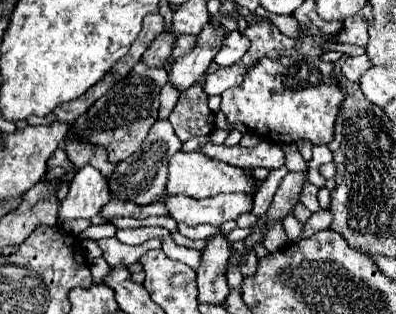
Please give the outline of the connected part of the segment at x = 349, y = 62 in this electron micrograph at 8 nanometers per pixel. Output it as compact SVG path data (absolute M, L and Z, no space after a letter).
M360 55L360 57L348 57L346 61L344 61L344 65L342 65L342 73L346 75L346 79L350 79L350 81L360 81L360 75L366 71L366 69L370 69L372 67L372 63L370 63L370 59L368 59L368 55Z

